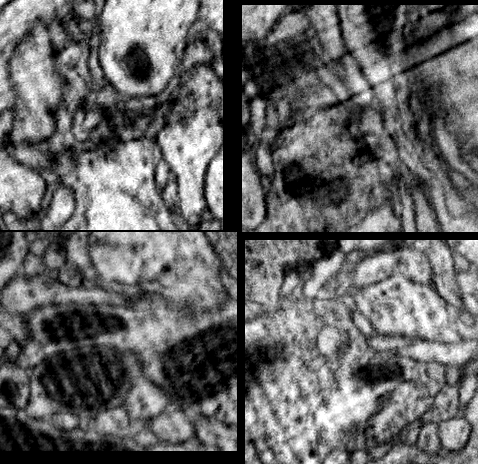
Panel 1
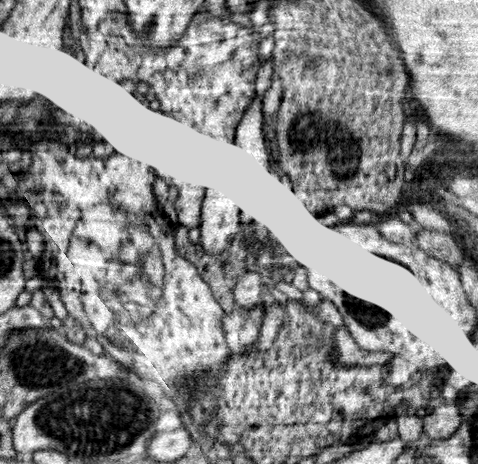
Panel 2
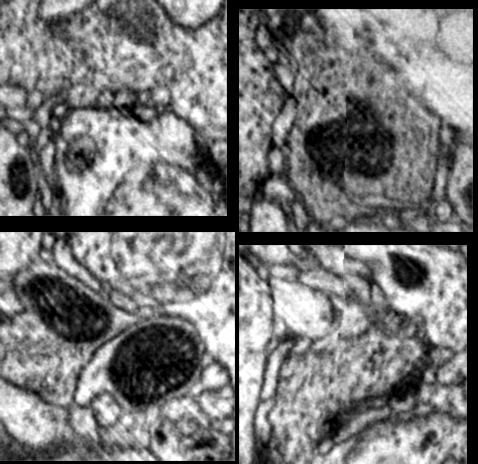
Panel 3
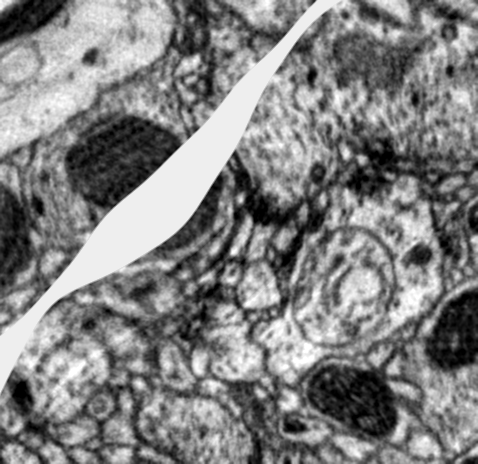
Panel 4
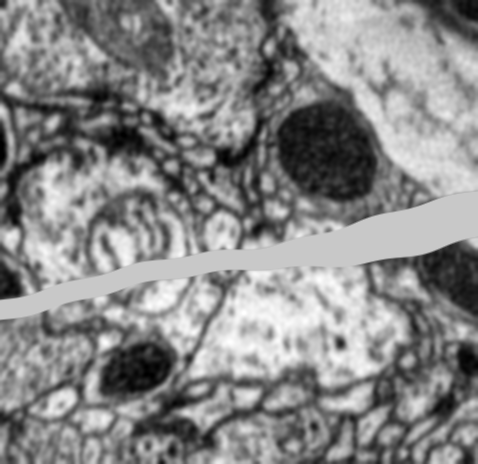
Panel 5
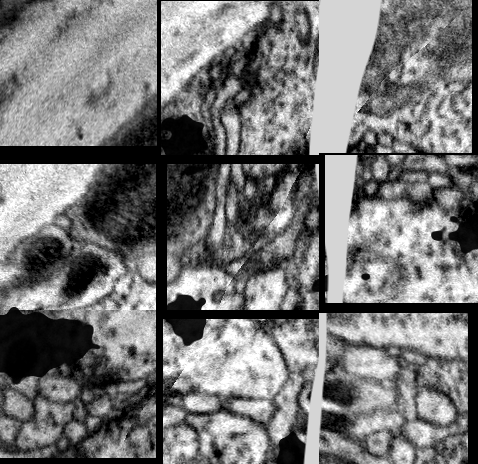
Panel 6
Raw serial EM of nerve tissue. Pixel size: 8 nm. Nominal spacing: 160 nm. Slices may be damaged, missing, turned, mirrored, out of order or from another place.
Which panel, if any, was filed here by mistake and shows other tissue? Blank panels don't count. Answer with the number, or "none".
none

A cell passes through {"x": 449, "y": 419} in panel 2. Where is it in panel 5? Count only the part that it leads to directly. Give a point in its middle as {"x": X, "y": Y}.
{"x": 448, "y": 456}

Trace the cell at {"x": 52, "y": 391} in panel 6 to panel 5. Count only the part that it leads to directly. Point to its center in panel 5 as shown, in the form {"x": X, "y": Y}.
{"x": 414, "y": 401}

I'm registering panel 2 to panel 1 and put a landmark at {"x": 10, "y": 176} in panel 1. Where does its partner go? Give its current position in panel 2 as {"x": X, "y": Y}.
{"x": 24, "y": 210}

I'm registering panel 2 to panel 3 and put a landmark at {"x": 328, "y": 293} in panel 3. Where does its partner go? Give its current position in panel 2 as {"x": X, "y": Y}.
{"x": 288, "y": 304}

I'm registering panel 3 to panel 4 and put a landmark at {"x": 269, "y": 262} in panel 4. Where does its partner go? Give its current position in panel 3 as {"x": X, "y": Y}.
{"x": 257, "y": 219}

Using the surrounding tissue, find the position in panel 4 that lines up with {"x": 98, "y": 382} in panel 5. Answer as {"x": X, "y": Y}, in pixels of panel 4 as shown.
{"x": 367, "y": 409}

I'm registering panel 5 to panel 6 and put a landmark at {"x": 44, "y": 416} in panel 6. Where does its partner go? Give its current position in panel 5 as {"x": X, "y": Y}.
{"x": 439, "y": 438}

